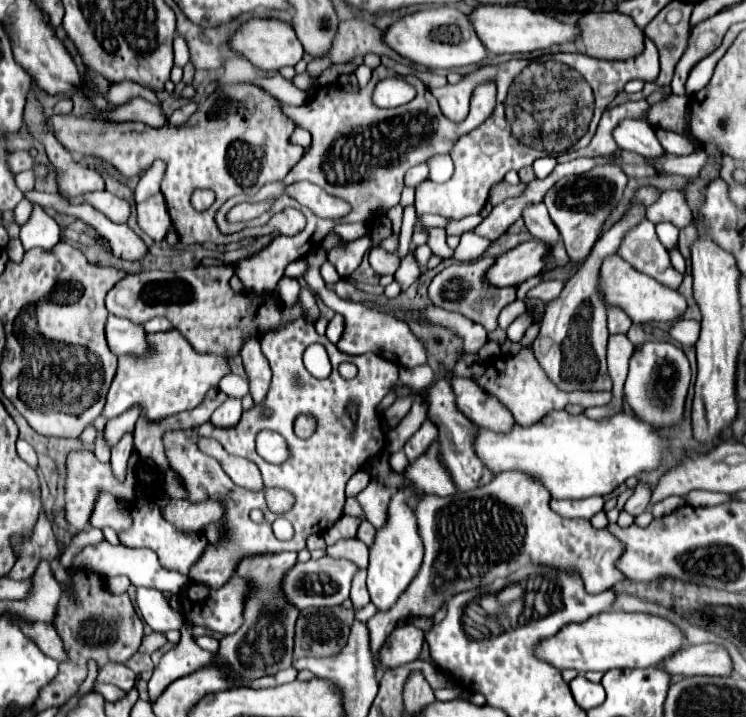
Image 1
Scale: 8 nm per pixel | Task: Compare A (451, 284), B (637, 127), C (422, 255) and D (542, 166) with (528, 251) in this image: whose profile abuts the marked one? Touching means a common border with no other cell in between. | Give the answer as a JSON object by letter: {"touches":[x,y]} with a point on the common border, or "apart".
{"A":{"touches":[491,284]},"B":"apart","C":"apart","D":"apart"}

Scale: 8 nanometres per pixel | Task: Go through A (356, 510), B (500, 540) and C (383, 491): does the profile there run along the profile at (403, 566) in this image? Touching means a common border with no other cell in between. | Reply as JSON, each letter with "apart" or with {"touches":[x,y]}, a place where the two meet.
{"A":"apart","B":{"touches":[419,568]},"C":{"touches":[387,511]}}

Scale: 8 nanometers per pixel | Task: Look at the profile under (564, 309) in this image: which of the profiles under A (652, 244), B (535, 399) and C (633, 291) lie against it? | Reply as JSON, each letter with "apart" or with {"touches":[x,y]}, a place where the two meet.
{"A":{"touches":[626,234]},"B":{"touches":[555,384]},"C":{"touches":[599,279]}}

